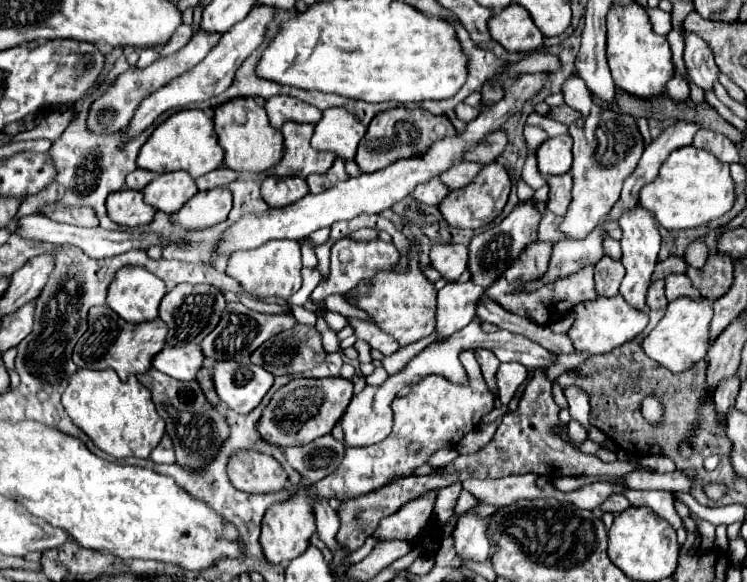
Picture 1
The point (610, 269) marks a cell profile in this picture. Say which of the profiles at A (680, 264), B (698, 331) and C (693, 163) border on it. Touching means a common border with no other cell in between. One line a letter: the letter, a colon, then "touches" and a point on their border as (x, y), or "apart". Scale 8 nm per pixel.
A: apart
B: apart
C: apart

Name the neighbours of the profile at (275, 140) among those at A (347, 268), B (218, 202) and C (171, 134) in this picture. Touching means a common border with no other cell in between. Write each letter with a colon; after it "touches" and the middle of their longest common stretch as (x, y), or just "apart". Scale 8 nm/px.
A: apart
B: apart
C: touches (217, 140)

